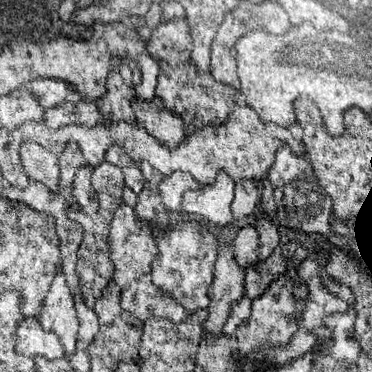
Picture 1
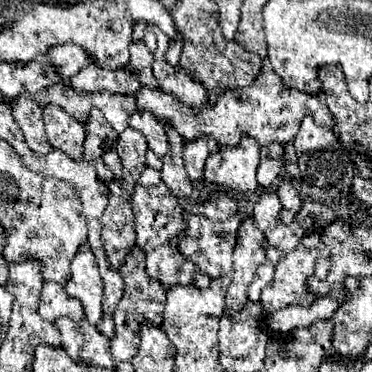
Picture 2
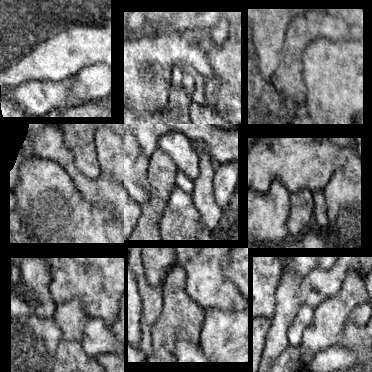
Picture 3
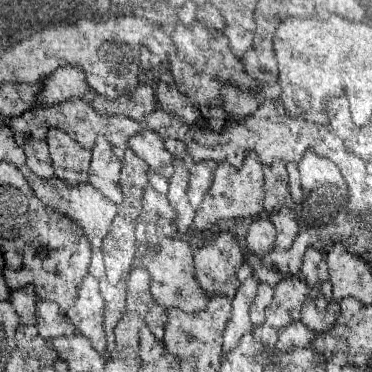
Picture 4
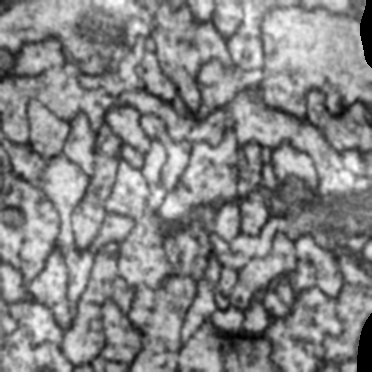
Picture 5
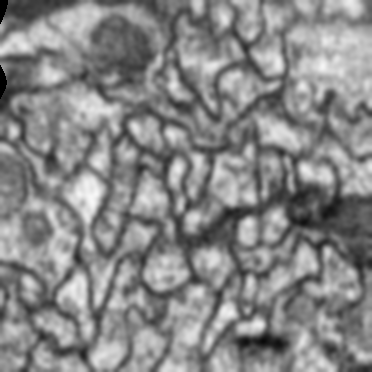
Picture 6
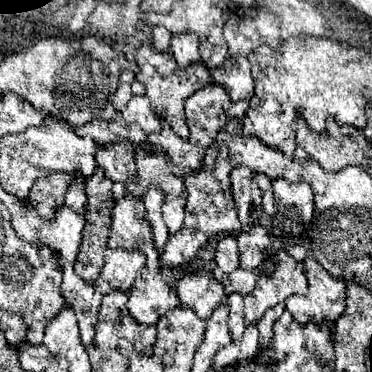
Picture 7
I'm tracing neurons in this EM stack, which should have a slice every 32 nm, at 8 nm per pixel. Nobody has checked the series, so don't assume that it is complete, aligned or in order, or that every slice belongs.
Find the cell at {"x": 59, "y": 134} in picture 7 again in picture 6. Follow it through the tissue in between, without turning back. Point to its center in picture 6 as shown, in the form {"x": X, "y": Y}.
{"x": 84, "y": 106}

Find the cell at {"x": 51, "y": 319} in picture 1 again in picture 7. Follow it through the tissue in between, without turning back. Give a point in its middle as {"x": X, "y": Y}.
{"x": 62, "y": 336}

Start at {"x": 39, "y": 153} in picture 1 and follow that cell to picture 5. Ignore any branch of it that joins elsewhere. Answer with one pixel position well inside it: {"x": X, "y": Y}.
{"x": 49, "y": 134}

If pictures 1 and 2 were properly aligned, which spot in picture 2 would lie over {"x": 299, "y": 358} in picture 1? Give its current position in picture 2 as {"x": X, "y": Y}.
{"x": 324, "y": 322}

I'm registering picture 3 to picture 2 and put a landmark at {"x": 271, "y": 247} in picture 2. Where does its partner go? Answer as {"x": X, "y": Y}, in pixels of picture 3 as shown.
{"x": 313, "y": 291}

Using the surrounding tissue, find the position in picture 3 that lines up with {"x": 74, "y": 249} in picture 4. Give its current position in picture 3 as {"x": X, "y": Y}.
{"x": 119, "y": 266}

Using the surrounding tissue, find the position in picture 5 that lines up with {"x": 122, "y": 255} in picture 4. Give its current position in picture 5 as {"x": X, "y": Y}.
{"x": 91, "y": 227}

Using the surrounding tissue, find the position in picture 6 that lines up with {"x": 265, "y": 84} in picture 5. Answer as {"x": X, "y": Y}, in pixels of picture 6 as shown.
{"x": 287, "y": 90}

